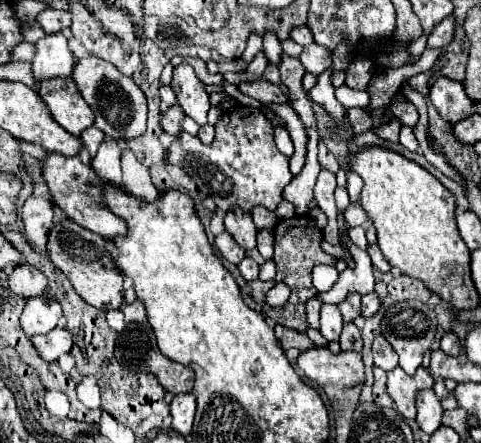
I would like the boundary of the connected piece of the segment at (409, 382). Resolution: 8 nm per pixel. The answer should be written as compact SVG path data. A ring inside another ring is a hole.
M401 367L387 373L387 393L405 419L415 419L415 391L421 391L423 387L433 387L433 379L423 367L419 367L413 377Z

